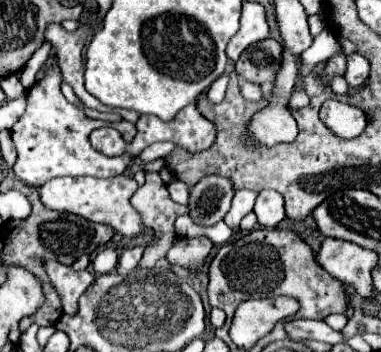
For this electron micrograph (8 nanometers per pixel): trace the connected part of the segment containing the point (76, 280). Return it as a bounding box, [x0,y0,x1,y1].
[42,260,94,314]

